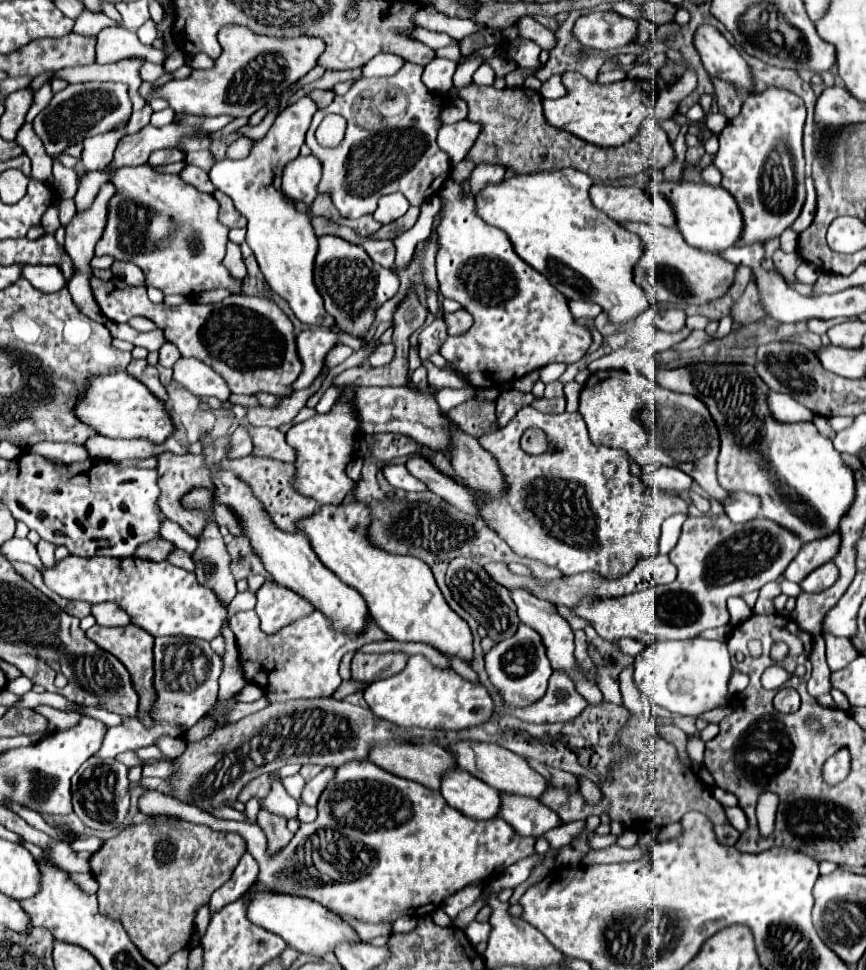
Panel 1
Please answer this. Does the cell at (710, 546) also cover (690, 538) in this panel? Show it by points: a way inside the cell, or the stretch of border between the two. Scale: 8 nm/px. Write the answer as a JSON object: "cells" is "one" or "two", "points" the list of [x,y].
{"cells":"one","points":[[701,542]]}

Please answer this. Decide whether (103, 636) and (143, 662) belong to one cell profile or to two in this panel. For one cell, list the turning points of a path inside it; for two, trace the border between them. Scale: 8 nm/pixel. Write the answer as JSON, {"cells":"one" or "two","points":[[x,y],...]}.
{"cells":"one","points":[[122,647]]}

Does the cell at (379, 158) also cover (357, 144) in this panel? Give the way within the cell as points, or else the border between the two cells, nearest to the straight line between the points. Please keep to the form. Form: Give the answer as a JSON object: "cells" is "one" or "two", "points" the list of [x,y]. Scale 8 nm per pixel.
{"cells":"one","points":[[368,152]]}

